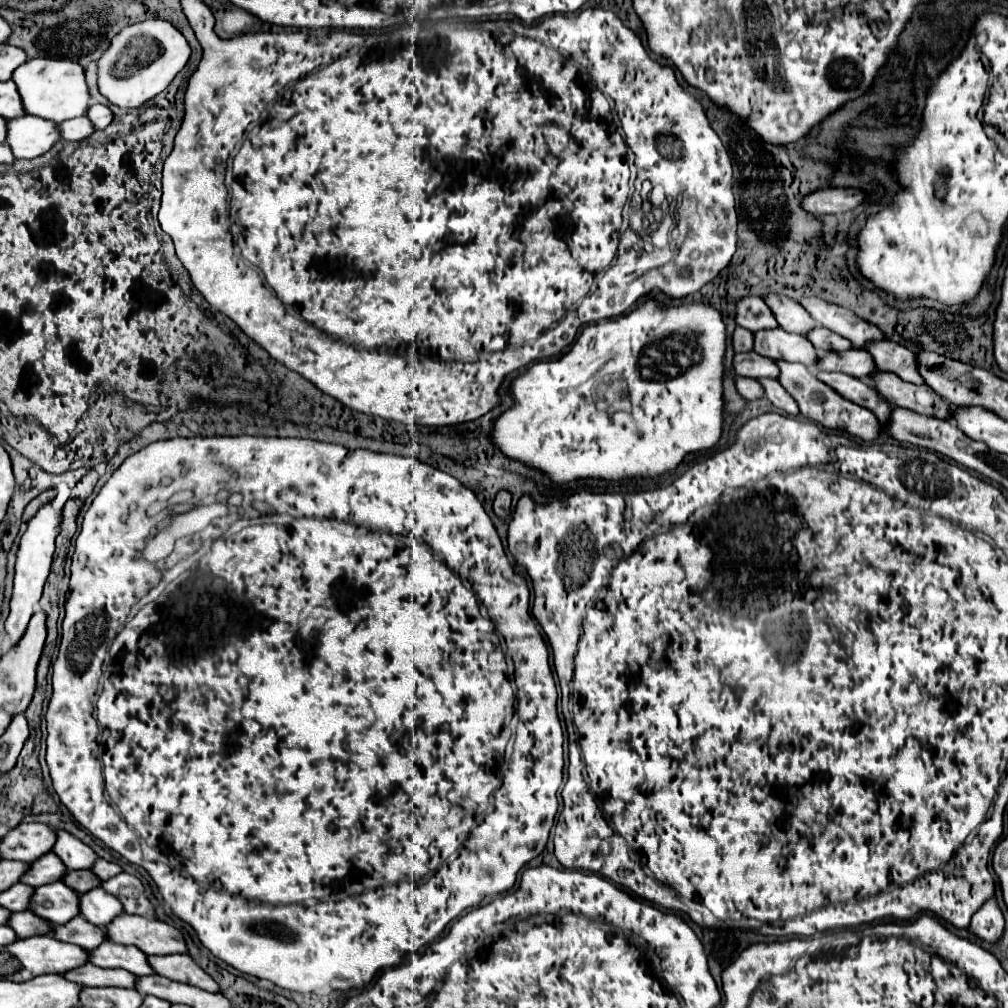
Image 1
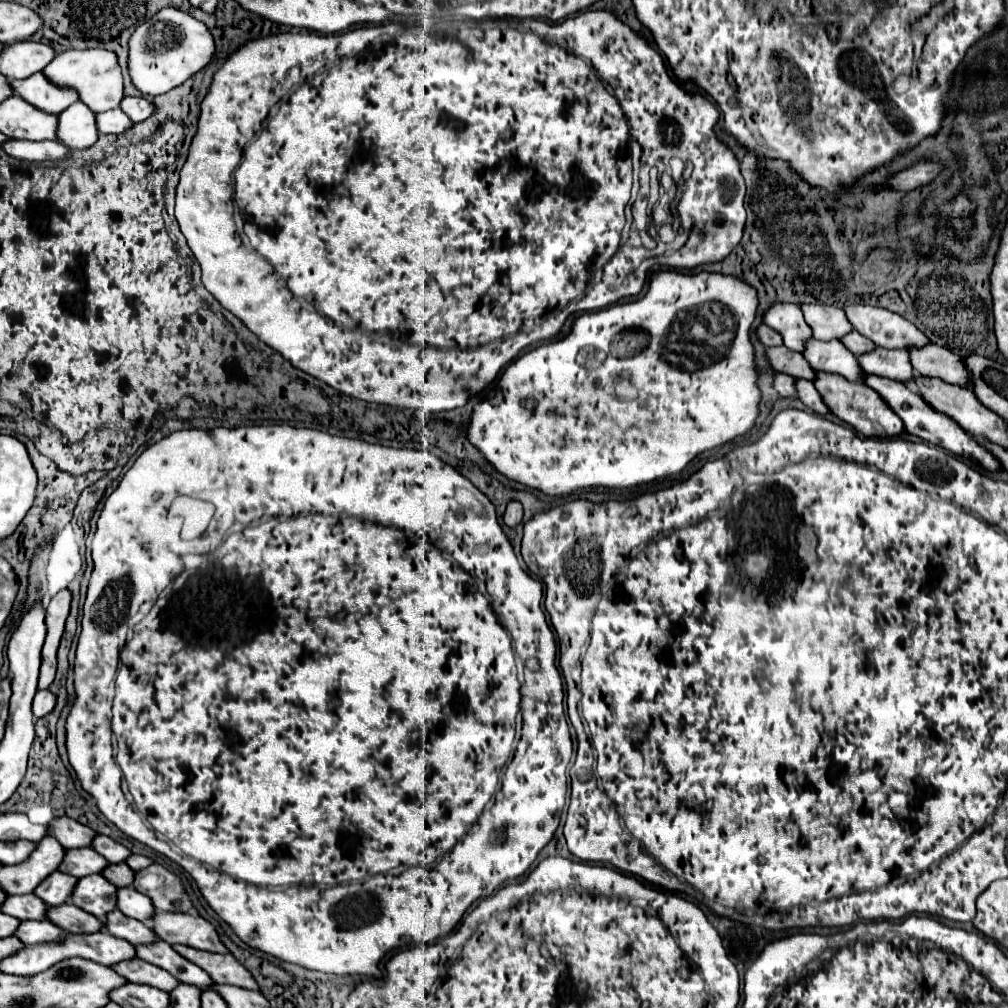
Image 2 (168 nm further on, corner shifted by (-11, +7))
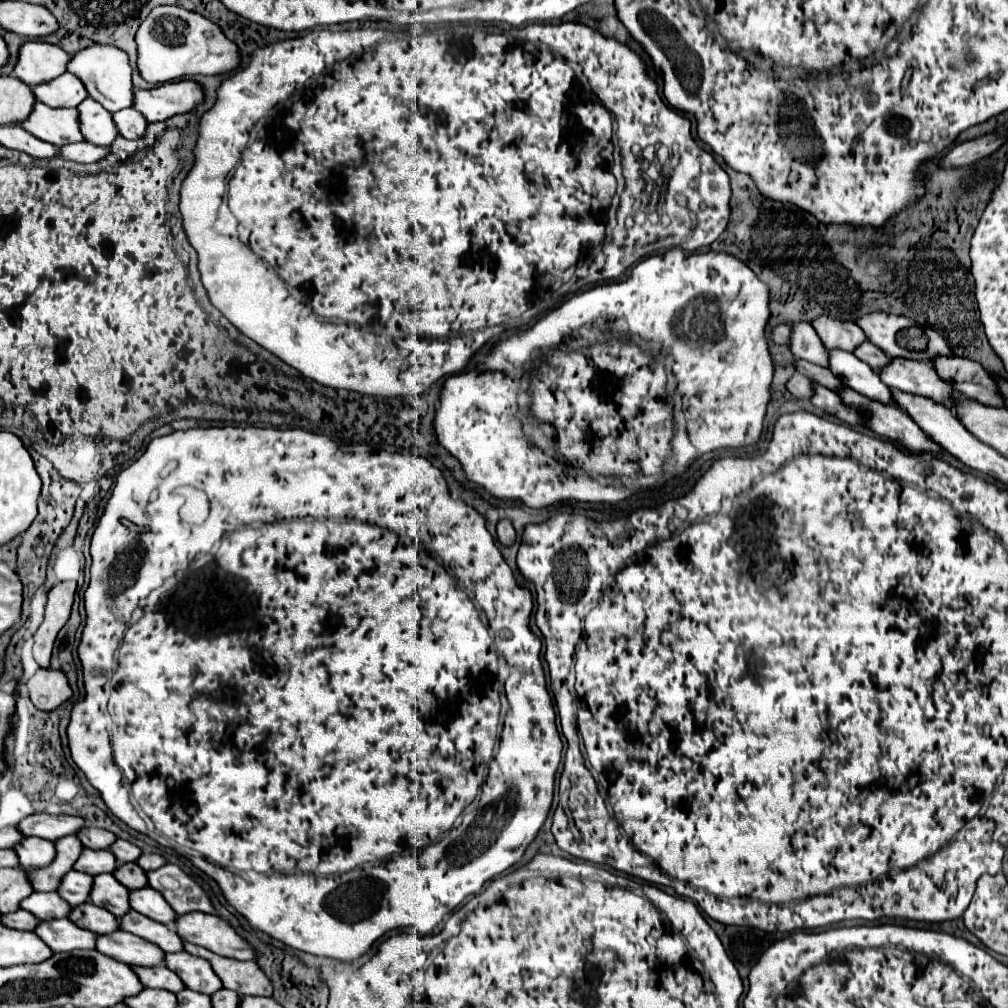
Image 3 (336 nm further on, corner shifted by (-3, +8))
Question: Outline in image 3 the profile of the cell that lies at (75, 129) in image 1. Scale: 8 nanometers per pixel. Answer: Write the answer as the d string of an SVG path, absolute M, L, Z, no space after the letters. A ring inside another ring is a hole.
M132 107L122 109L118 113L112 113L112 119L116 121L116 125L120 129L120 135L124 139L140 139L146 133L146 127L148 127L146 117Z

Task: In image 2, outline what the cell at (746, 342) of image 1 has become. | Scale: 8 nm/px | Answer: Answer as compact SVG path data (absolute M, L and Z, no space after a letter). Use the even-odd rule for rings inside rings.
M764 324L758 326L756 336L758 336L758 340L760 340L764 346L780 346L780 344L782 344L780 334L774 332L770 326L764 326Z

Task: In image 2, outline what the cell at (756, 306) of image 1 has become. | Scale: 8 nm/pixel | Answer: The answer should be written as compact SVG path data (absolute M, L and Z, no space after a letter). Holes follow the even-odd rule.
M774 304L762 314L762 322L774 328L782 340L784 346L796 352L802 352L806 340L812 336L810 326L804 322L800 306L796 304Z

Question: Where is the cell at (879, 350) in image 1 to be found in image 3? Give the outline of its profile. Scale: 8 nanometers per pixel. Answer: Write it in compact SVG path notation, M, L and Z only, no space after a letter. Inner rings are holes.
M936 357L934 367L940 377L948 379L962 395L992 407L1004 407L998 383L980 363L964 357Z

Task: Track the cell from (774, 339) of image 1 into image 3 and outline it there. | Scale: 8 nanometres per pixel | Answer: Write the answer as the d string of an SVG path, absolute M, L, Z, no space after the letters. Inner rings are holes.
M830 351L832 361L830 369L838 377L844 377L844 385L852 387L860 395L880 401L884 405L894 405L894 397L888 385L884 385L878 377L876 371L872 371L864 361L860 361L854 353L844 353L844 351Z

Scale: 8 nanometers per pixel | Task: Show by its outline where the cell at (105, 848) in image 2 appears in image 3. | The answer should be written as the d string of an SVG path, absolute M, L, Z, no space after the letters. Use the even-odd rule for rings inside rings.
M118 839L110 849L112 849L112 853L116 855L116 859L120 861L120 865L122 865L122 863L134 863L134 861L138 861L140 855L142 855L142 849L140 849L140 847L136 847L134 843L128 843L128 841L124 841L124 839Z

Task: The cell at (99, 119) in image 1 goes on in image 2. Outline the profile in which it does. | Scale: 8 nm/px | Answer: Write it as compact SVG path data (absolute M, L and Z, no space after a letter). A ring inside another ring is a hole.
M124 96L120 102L120 110L132 120L132 122L142 122L148 116L152 116L154 106L146 98L128 98Z

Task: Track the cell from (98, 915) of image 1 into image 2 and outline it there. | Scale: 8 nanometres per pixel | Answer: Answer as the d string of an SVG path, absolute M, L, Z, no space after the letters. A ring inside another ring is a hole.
M132 886L120 888L116 892L116 908L128 918L136 918L140 922L150 922L154 916L154 906L148 896L136 892Z

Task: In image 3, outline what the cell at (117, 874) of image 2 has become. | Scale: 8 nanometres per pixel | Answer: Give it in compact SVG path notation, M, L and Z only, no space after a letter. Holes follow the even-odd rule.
M124 863L120 865L120 869L116 869L114 877L126 885L128 889L142 889L142 887L148 887L148 877L146 877L146 871L138 865L138 863Z

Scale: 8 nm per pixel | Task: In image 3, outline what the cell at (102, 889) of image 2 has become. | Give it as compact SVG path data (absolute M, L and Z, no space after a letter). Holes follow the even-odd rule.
M104 873L104 875L94 877L94 889L92 889L90 901L94 905L108 909L118 919L122 919L124 913L128 913L132 909L128 903L128 895L130 895L130 891L120 881L116 881L114 875Z

